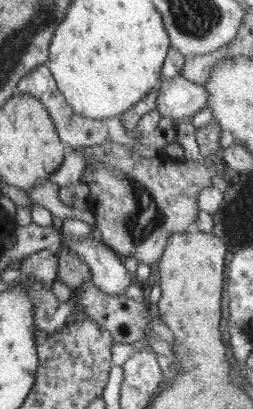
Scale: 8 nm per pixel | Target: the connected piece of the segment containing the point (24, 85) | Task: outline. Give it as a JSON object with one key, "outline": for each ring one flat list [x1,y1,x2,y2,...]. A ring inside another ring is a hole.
{"outline":[[46,64,40,65,35,70,29,71,17,83,17,93,27,93,36,96,47,108,49,115,55,125,57,134,61,141,66,141,73,149,81,149,85,146,103,144,107,141,114,142,122,147,133,148,137,141,136,133,126,131,121,116,108,117,107,119,91,119,75,113,72,107,65,101,58,85,51,73,51,69]]}

